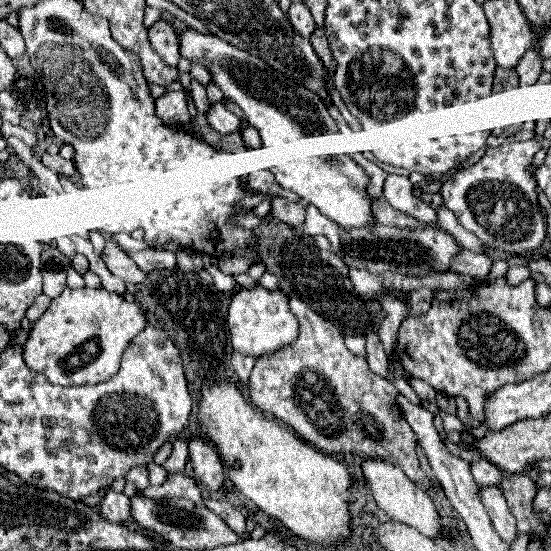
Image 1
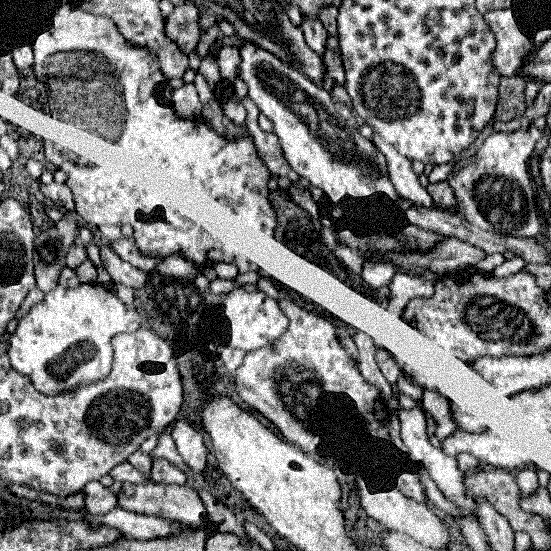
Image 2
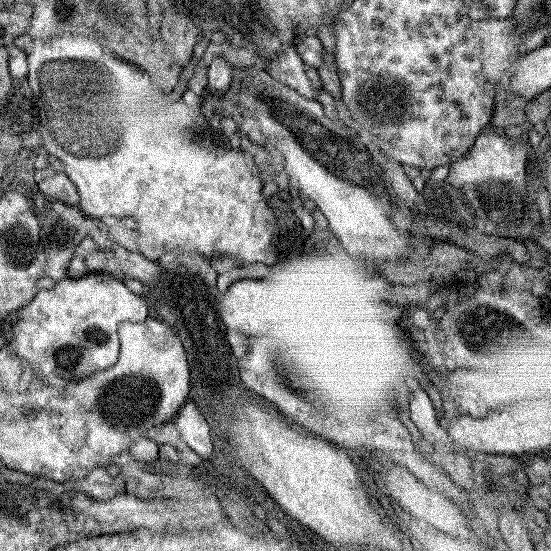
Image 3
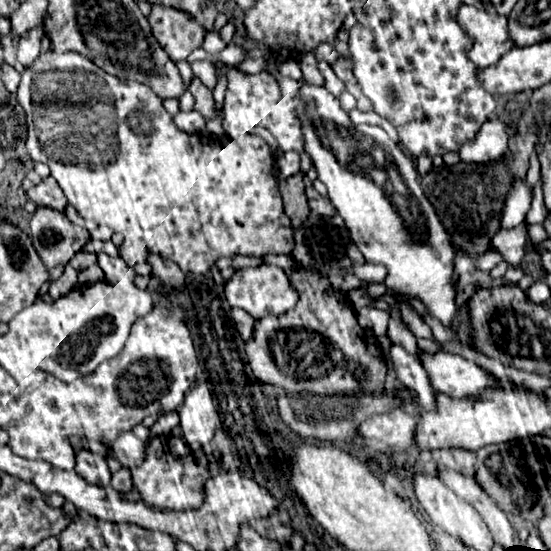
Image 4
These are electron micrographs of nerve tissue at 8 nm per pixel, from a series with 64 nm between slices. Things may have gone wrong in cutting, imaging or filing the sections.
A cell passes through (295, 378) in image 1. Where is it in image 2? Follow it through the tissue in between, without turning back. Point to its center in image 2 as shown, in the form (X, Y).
(304, 384)

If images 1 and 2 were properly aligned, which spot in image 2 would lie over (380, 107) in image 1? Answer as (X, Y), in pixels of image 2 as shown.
(387, 112)

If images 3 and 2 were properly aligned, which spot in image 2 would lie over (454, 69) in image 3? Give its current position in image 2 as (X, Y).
(459, 61)

